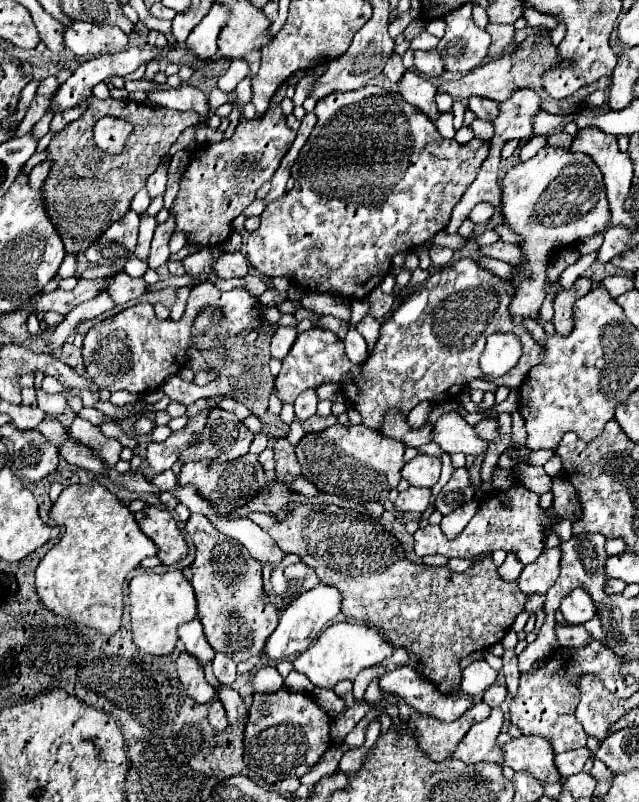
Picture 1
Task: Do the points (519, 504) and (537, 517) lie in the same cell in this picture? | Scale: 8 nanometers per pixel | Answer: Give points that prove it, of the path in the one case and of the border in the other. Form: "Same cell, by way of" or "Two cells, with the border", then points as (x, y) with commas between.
Same cell, by way of (530, 506)

